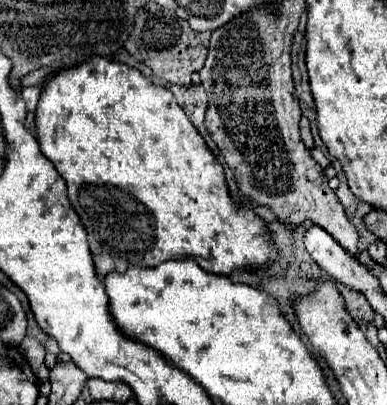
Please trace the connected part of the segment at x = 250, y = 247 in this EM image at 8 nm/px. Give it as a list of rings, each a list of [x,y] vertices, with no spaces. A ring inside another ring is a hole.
[[[89,56],[87,60],[83,60],[77,66],[55,70],[53,76],[43,84],[41,98],[39,98],[37,112],[35,112],[35,126],[37,126],[37,140],[39,140],[39,146],[41,146],[41,152],[55,164],[55,170],[67,182],[69,202],[71,202],[73,210],[79,214],[81,224],[85,226],[87,234],[93,236],[101,244],[101,248],[111,252],[113,258],[123,258],[131,266],[139,266],[139,268],[159,266],[161,262],[167,262],[167,260],[193,258],[201,264],[203,270],[213,272],[213,274],[225,274],[225,276],[231,274],[235,268],[241,268],[241,270],[247,268],[247,266],[255,268],[255,266],[263,266],[265,262],[275,258],[275,250],[271,248],[271,244],[265,238],[263,222],[253,212],[245,210],[243,206],[237,206],[231,200],[221,164],[211,154],[211,150],[207,148],[207,144],[199,136],[197,128],[189,122],[183,108],[175,102],[173,92],[165,86],[153,84],[137,68],[131,68],[123,62],[115,62],[115,60],[109,60],[109,58],[103,58],[103,56]]]

